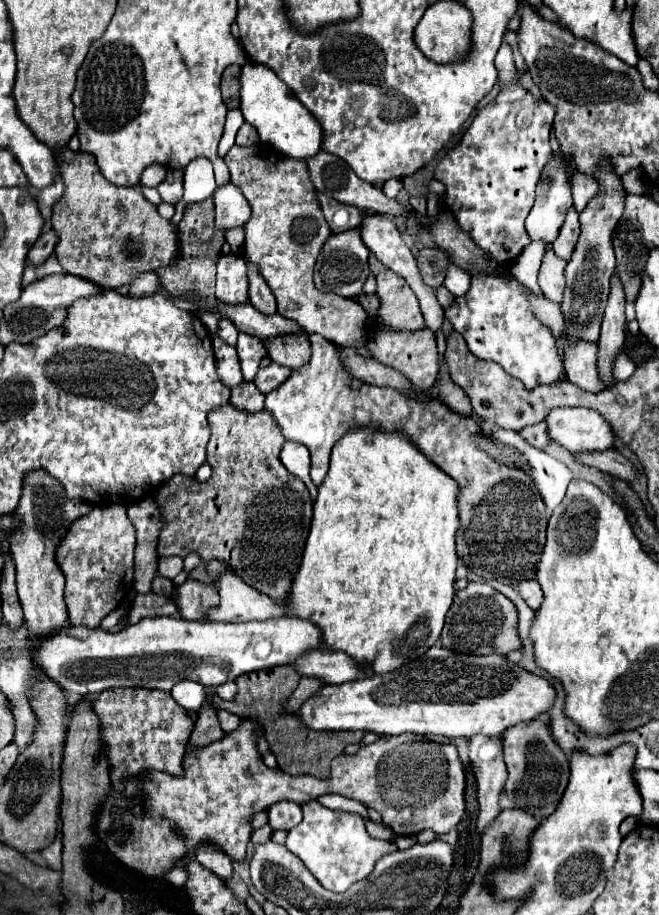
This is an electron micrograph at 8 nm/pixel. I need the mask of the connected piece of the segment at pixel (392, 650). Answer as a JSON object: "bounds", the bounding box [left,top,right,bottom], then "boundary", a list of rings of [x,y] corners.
{"bounds":[210,428,458,674],"boundary":[[[362,428],[362,432],[346,432],[346,436],[334,446],[332,458],[330,458],[330,470],[318,488],[318,498],[314,502],[314,516],[312,516],[310,534],[306,538],[302,562],[300,562],[300,568],[294,576],[294,582],[292,582],[292,588],[290,588],[286,600],[276,602],[270,596],[266,596],[266,594],[258,592],[256,588],[248,586],[246,582],[242,582],[236,574],[226,574],[218,582],[220,604],[218,604],[218,608],[214,608],[214,612],[210,612],[210,620],[248,622],[248,620],[268,620],[268,618],[278,618],[278,616],[304,618],[304,620],[310,620],[314,626],[320,628],[322,642],[328,650],[346,652],[358,666],[370,664],[374,674],[386,674],[386,672],[398,670],[402,664],[416,660],[430,646],[434,646],[434,642],[440,638],[440,632],[444,626],[444,616],[452,604],[454,572],[456,572],[456,564],[458,564],[458,556],[454,552],[454,546],[456,546],[454,536],[458,530],[456,498],[458,498],[456,482],[450,480],[450,476],[446,476],[442,470],[434,468],[434,464],[430,464],[430,460],[426,460],[426,456],[420,456],[418,448],[414,448],[414,444],[410,444],[410,440],[406,440],[406,436],[386,436],[386,432],[370,432],[370,428]]]}

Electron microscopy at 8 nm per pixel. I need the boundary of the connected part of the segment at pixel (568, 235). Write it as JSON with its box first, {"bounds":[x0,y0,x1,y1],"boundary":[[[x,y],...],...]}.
{"bounds":[552,206,578,260],"boundary":[[[572,206],[568,212],[566,212],[566,220],[558,232],[558,238],[552,242],[552,250],[556,252],[556,256],[564,258],[564,260],[570,260],[572,252],[574,252],[574,244],[578,240],[578,212],[576,208]]]}

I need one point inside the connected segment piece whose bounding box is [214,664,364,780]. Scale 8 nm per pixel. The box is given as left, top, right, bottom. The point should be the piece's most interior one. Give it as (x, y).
(260, 695)

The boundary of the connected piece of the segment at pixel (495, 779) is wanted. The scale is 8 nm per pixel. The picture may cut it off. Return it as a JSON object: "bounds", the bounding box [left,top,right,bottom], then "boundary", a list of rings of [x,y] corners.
{"bounds":[468,734,506,832],"boundary":[[[482,734],[472,736],[468,738],[468,756],[478,784],[478,802],[480,802],[478,832],[482,832],[486,824],[490,824],[490,820],[494,820],[494,816],[500,812],[498,796],[506,782],[502,740]]]}

